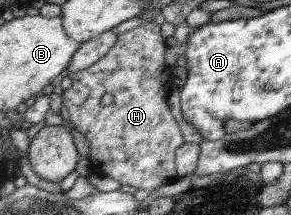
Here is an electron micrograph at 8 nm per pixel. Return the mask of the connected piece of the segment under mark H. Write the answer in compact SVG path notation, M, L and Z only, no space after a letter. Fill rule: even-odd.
M153 21L141 24L117 36L117 42L111 50L89 68L72 72L71 87L64 89L63 106L69 113L69 122L73 122L76 129L87 137L89 142L90 175L112 178L120 185L128 185L138 190L155 192L158 188L171 184L175 180L176 151L179 140L183 142L183 134L179 132L179 124L173 118L167 96L171 90L171 82L163 84L161 90L161 76L171 76L165 68L165 38L159 34L159 25ZM107 94L113 95L113 104L101 106L100 98Z

